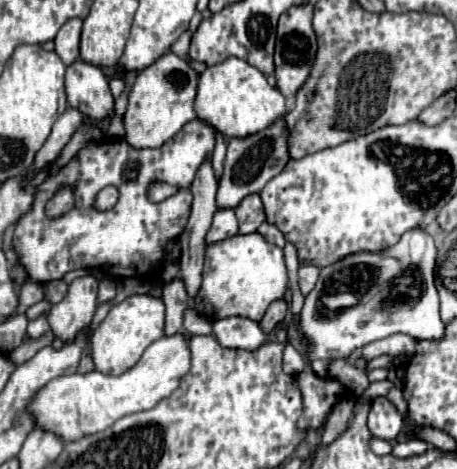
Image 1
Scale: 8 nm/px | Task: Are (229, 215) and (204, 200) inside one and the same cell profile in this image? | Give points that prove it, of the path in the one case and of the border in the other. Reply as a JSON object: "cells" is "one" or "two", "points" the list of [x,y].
{"cells":"two","points":[[206,245],[205,236],[207,235],[207,232],[209,232],[210,230],[213,218],[215,217],[215,212],[217,212],[218,209]]}

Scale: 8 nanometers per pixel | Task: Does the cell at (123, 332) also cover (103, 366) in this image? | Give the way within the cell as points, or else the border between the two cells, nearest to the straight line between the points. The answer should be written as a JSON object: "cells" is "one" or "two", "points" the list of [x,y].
{"cells":"one","points":[[103,364]]}

